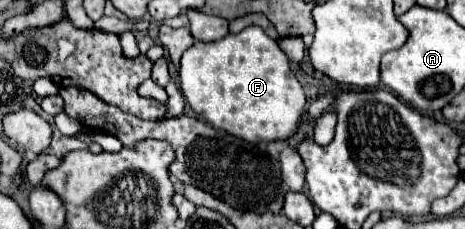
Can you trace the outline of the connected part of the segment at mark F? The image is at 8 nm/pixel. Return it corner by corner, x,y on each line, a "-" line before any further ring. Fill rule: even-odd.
260,26
218,42
196,42
180,60
178,78
186,102
200,118
248,144
282,142
298,132
306,104
304,88
290,70
286,54

